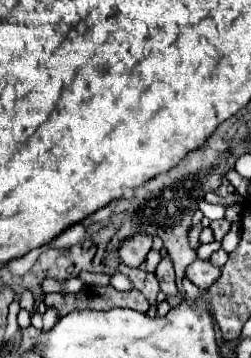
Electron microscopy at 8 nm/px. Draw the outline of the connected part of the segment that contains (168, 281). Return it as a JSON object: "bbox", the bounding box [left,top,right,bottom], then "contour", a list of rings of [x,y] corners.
{"bbox":[155,254,177,296],"contour":[[[165,254],[155,270],[155,276],[159,280],[161,290],[165,292],[165,296],[169,294],[177,294],[177,286],[175,286],[175,272],[173,272],[173,262],[169,258],[169,254]]]}

